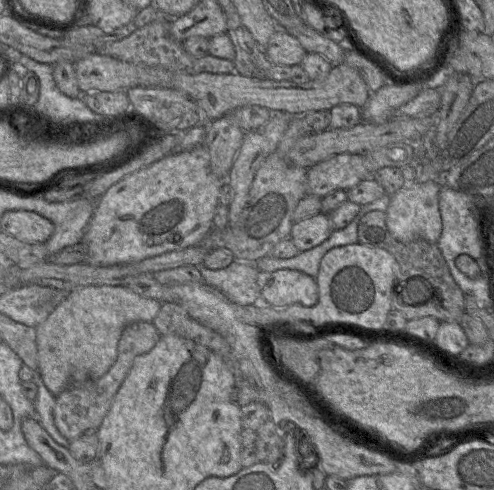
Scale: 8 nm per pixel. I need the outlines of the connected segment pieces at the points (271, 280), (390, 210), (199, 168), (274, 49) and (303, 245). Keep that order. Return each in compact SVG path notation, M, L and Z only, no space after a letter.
M291 269L269 272L261 294L272 307L285 307L296 303L311 307L317 303L319 296L315 278Z
M428 181L425 183L408 183L391 195L390 203L385 212L386 225L391 236L402 243L416 239L437 243L442 232L439 192L440 184L438 181Z
M204 145L171 154L127 175L99 199L81 242L88 249L88 262L112 266L136 263L145 258L197 245L212 229L223 180L210 170L210 155Z
M276 30L268 42L265 53L273 64L293 66L301 64L307 52L296 37L287 31Z
M318 213L293 223L290 238L299 252L323 243L333 231L329 215Z

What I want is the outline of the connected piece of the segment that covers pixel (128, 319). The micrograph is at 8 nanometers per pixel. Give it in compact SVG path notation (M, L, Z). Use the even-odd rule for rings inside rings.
M87 285L68 292L49 316L35 327L37 373L44 385L57 396L72 382L103 376L117 358L124 328L134 322L152 322L162 303L119 285Z

